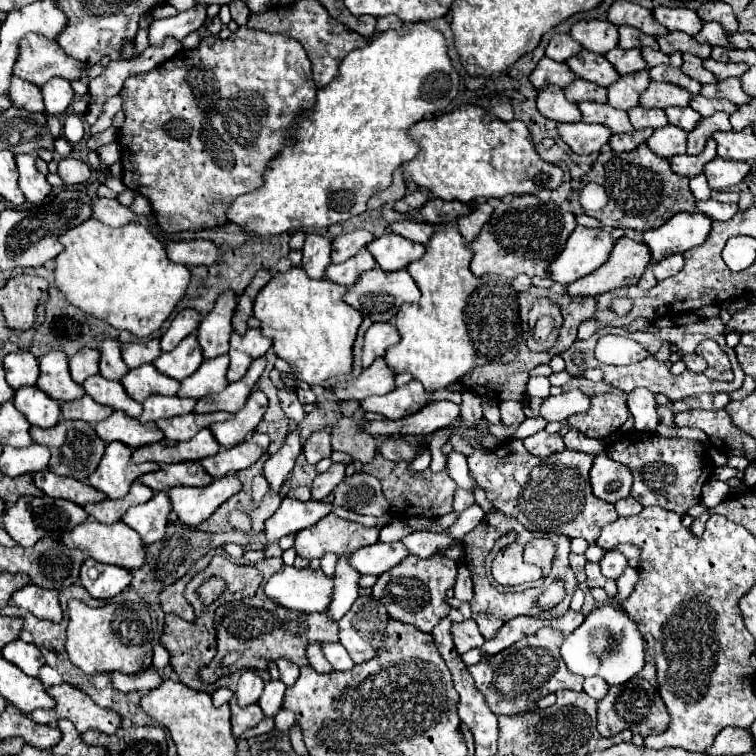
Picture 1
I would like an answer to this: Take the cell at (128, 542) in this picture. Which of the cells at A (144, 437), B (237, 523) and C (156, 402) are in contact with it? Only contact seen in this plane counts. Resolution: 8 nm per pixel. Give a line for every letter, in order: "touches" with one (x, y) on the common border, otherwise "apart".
A: apart
B: apart
C: apart

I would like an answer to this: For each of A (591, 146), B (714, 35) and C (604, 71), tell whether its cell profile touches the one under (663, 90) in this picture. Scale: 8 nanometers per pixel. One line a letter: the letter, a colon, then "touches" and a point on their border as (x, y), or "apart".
A: apart
B: apart
C: apart

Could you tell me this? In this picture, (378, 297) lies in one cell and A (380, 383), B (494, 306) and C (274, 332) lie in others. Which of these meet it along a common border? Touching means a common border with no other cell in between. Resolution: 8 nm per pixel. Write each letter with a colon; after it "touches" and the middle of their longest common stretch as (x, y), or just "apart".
A: apart
B: touches (409, 302)
C: touches (349, 303)

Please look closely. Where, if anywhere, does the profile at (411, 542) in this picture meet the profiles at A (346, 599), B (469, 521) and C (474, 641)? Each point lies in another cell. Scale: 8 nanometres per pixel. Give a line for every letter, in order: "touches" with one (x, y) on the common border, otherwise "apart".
A: apart
B: touches (450, 537)
C: apart

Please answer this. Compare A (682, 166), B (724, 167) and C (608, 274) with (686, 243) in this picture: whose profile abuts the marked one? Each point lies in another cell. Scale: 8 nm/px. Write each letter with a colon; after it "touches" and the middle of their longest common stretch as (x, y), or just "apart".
A: apart
B: apart
C: touches (649, 250)

